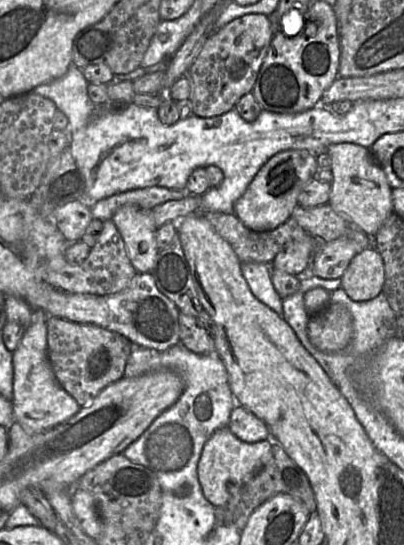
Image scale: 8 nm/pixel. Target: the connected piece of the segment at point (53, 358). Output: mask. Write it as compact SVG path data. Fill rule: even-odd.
M48 316L46 323L47 355L54 375L80 407L89 405L105 387L124 377L128 358L135 347L127 338L96 325L54 316Z

